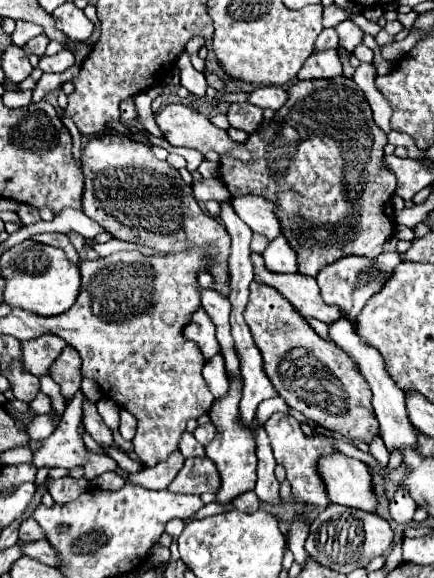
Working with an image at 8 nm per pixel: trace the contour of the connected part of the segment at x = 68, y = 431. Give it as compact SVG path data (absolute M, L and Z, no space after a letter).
M77 391L73 401L67 405L67 409L63 413L63 421L57 425L53 435L43 441L43 447L37 453L33 453L33 465L37 469L41 469L41 467L65 467L65 469L83 467L87 481L93 481L95 477L99 477L105 471L115 471L117 469L117 463L109 455L99 455L99 453L87 451L87 447L85 447L85 443L79 435L79 423L81 423L81 413L83 413L81 403L83 403L83 393Z

